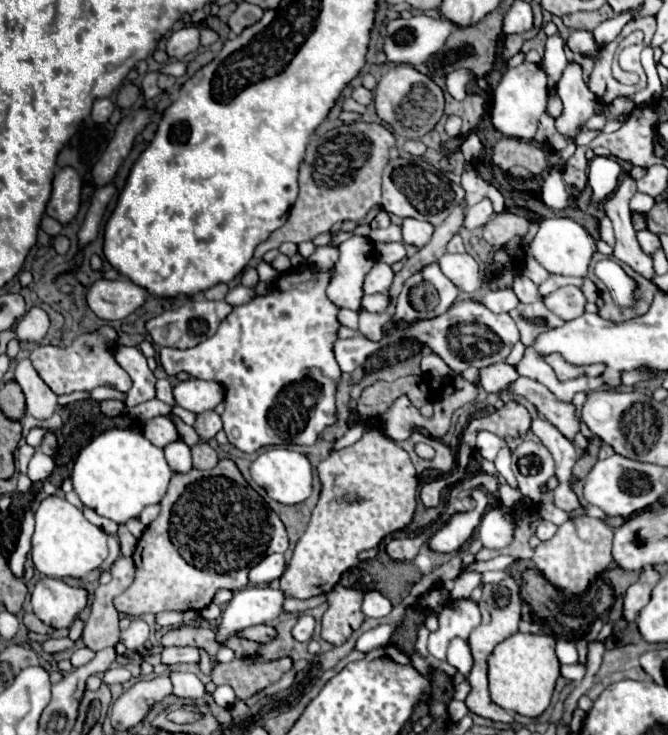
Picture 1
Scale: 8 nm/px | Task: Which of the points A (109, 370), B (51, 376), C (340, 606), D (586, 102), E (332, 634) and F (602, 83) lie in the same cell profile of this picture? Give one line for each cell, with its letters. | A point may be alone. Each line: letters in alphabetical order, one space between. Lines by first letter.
A B
C E
D
F

